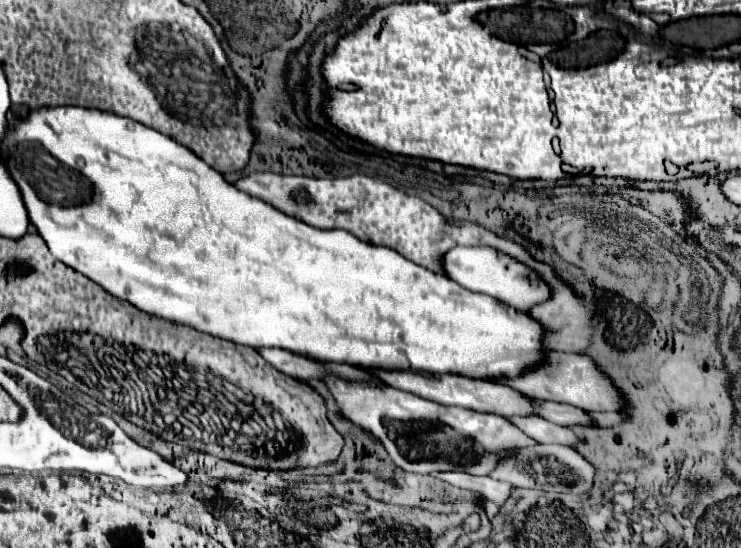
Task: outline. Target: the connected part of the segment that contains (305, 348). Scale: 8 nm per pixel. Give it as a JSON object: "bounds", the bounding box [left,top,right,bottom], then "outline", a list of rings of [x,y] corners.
{"bounds":[3,107,547,381],"outline":[[[59,107],[59,109],[39,109],[37,113],[29,113],[27,119],[17,119],[11,111],[7,113],[13,133],[3,143],[3,159],[15,183],[23,193],[23,201],[29,211],[31,223],[37,227],[39,235],[45,239],[51,255],[65,263],[67,267],[83,273],[97,285],[101,285],[107,293],[117,299],[129,301],[143,313],[161,317],[171,323],[187,325],[199,333],[207,333],[231,343],[247,345],[253,349],[261,347],[277,347],[297,355],[305,355],[309,359],[319,361],[335,361],[349,363],[365,369],[385,369],[385,371],[415,371],[415,373],[449,373],[463,375],[469,379],[495,381],[495,379],[513,379],[523,377],[527,371],[537,369],[547,361],[547,329],[533,319],[527,311],[515,309],[507,303],[501,303],[489,295],[473,293],[463,289],[455,281],[445,275],[439,275],[427,267],[415,265],[405,259],[397,251],[389,247],[379,247],[357,239],[355,235],[343,229],[317,229],[299,221],[295,217],[285,215],[283,211],[271,207],[269,203],[239,191],[235,185],[227,183],[223,175],[211,169],[201,157],[197,157],[191,149],[177,143],[175,139],[143,125],[127,117],[113,115],[109,111],[99,109],[83,109],[83,107]]]}

